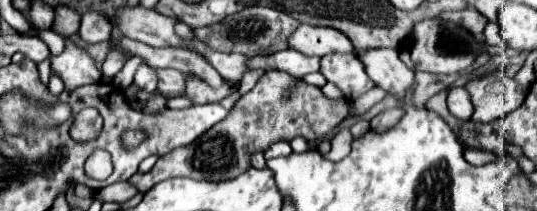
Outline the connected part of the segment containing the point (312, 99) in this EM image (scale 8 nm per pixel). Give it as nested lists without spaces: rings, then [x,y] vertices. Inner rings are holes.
[[[267,70],[259,82],[239,98],[233,106],[229,116],[215,124],[211,130],[201,134],[187,146],[179,146],[169,154],[161,156],[153,170],[147,174],[135,174],[129,178],[131,184],[137,186],[141,194],[149,192],[161,180],[173,176],[185,176],[193,180],[209,180],[209,182],[223,182],[233,180],[251,168],[251,154],[265,152],[275,142],[291,142],[297,136],[305,140],[321,140],[325,138],[335,126],[339,126],[347,118],[347,104],[345,100],[329,100],[321,88],[309,86],[303,80],[297,82],[289,98],[283,98],[285,88],[291,84],[291,76],[279,70]]]

